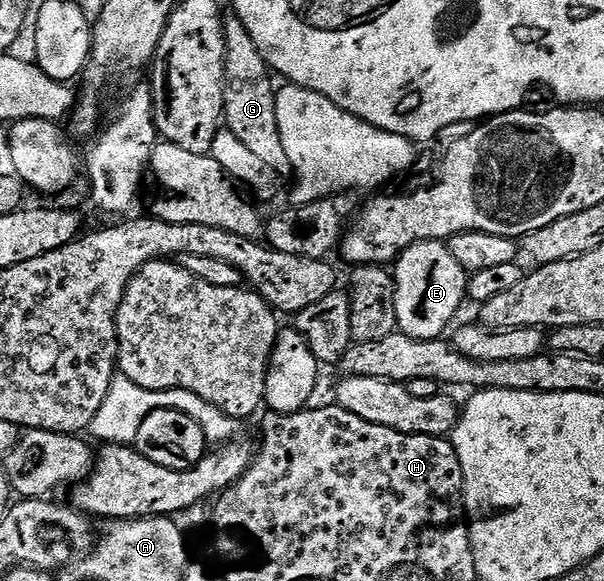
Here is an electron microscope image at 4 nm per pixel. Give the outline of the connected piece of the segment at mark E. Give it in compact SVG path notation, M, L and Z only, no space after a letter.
M428 240L411 246L397 257L392 274L397 331L416 340L442 339L450 331L461 303L466 303L469 291L469 276L451 258L448 243Z

